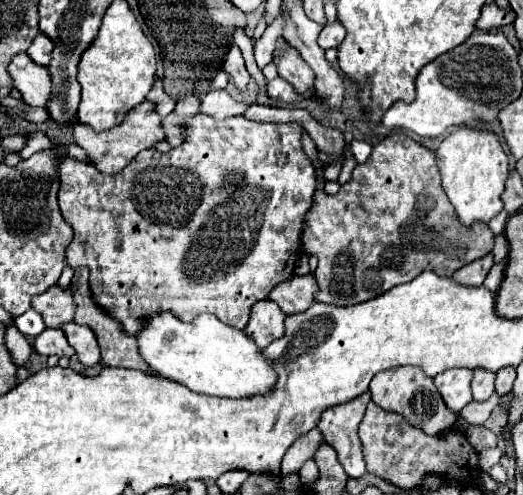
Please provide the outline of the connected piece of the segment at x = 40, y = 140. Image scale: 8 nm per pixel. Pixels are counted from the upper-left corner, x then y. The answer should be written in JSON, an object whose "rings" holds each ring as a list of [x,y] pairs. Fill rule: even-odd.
{"rings":[[[25,133],[25,141],[27,141],[27,145],[19,151],[21,159],[28,159],[33,153],[47,151],[47,149],[55,147],[55,143],[45,133]]]}

